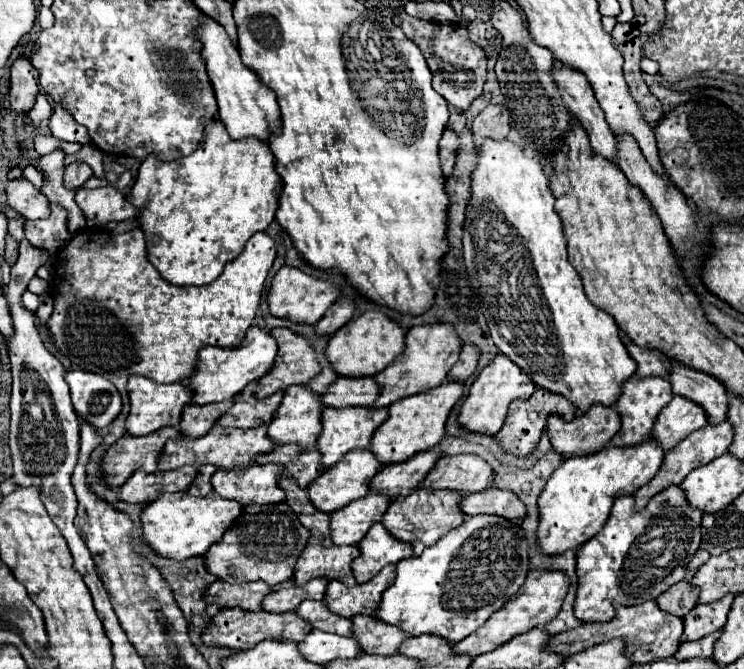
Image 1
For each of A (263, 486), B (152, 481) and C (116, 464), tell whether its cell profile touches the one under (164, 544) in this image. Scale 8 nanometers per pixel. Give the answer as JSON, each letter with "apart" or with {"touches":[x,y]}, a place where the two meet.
{"A":{"touches":[228,498]},"B":{"touches":[164,493]},"C":"apart"}

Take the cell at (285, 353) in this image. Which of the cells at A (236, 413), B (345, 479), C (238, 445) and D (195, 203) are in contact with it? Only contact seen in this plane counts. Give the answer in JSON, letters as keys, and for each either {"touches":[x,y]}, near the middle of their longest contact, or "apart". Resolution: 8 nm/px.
{"A":{"touches":[267,396]},"B":"apart","C":"apart","D":"apart"}

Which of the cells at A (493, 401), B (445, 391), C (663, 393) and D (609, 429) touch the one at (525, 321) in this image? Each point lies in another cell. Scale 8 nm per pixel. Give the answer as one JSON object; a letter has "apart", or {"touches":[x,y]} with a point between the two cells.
{"A":{"touches":[520,367]},"B":"apart","C":{"touches":[621,387]},"D":{"touches":[593,404]}}

